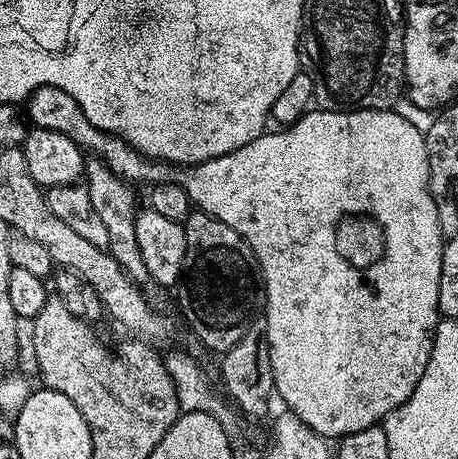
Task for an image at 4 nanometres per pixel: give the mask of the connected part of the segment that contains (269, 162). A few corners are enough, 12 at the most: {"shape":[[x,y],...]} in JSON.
{"shape":[[54,86],[30,123],[175,181],[263,279],[276,397],[326,440],[439,321],[425,135],[310,109],[176,171]]}

